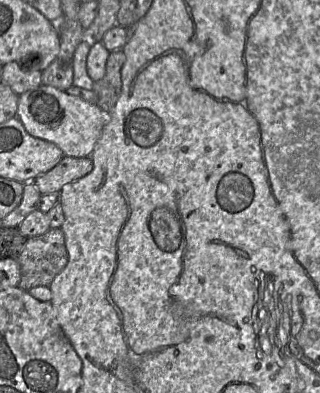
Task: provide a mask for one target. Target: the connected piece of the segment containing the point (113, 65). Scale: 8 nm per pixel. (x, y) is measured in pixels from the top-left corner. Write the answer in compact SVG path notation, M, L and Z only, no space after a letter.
M123 50L110 52L104 77L95 82L92 89L97 95L98 106L106 113L111 113L122 92L121 69L125 63Z

